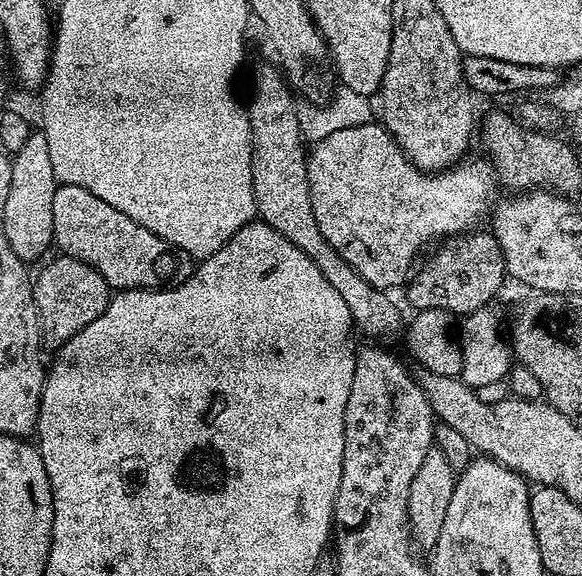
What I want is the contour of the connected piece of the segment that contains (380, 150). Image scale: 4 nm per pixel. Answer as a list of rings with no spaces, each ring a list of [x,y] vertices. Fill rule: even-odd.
[[[371,122],[352,129],[337,130],[328,138],[322,138],[321,141],[313,143],[307,153],[307,157],[308,189],[310,190],[310,202],[314,206],[314,218],[318,218],[318,230],[322,230],[326,242],[330,242],[330,246],[334,246],[334,250],[338,250],[338,254],[342,254],[342,258],[346,258],[346,262],[350,262],[350,266],[354,266],[358,270],[358,274],[362,274],[362,278],[366,278],[366,282],[370,282],[375,288],[393,290],[392,288],[398,287],[400,283],[401,287],[413,275],[414,269],[417,267],[416,259],[419,258],[420,251],[427,244],[433,243],[432,245],[435,245],[445,238],[459,236],[475,229],[479,225],[476,223],[483,216],[485,219],[489,215],[490,209],[494,204],[494,197],[497,195],[495,192],[498,180],[494,175],[491,163],[487,159],[471,160],[471,158],[465,158],[460,163],[453,164],[450,168],[445,168],[443,172],[423,172],[422,169],[415,168],[410,163],[408,155],[396,145],[396,141],[393,140],[387,128],[380,122]],[[420,216],[424,216],[424,220],[428,224],[420,224]]]

